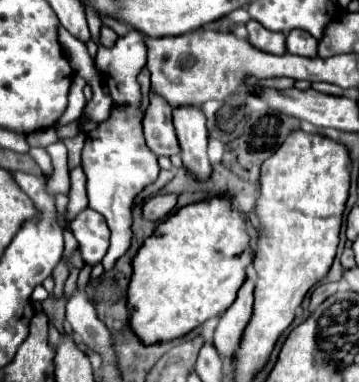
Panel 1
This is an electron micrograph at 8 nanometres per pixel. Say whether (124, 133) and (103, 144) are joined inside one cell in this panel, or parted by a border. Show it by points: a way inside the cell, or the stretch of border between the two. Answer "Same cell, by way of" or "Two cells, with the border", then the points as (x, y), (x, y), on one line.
Same cell, by way of (124, 147)

